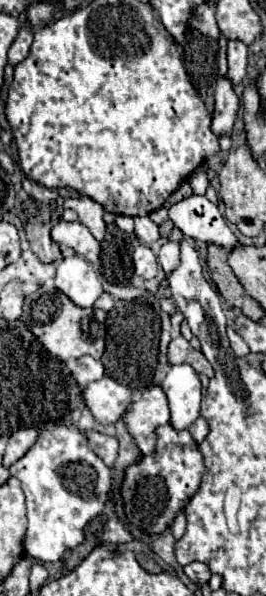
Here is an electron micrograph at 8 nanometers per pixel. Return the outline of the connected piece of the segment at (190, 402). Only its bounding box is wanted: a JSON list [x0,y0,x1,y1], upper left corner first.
[161,363,201,431]

